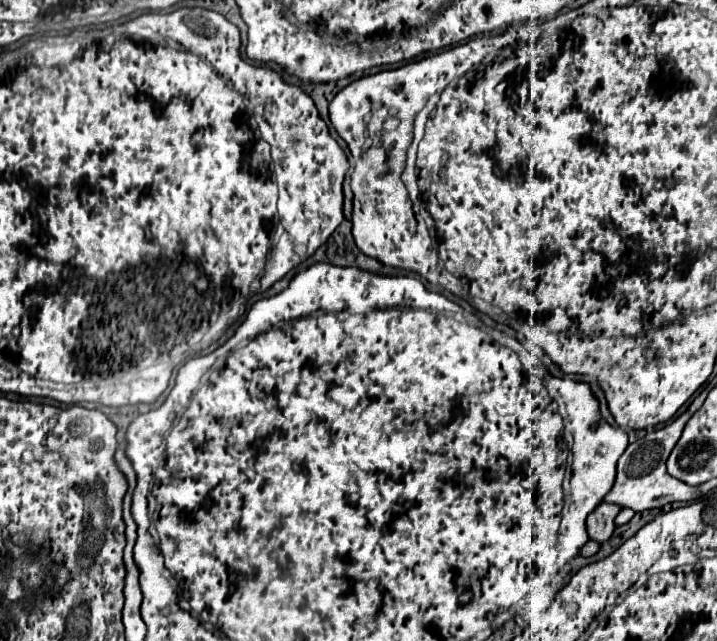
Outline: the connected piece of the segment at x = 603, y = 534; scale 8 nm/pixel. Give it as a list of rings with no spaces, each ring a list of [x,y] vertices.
[[[599,504],[593,514],[587,516],[587,534],[591,540],[603,544],[611,538],[613,530],[615,530],[615,516],[619,514],[619,506],[615,504]]]

